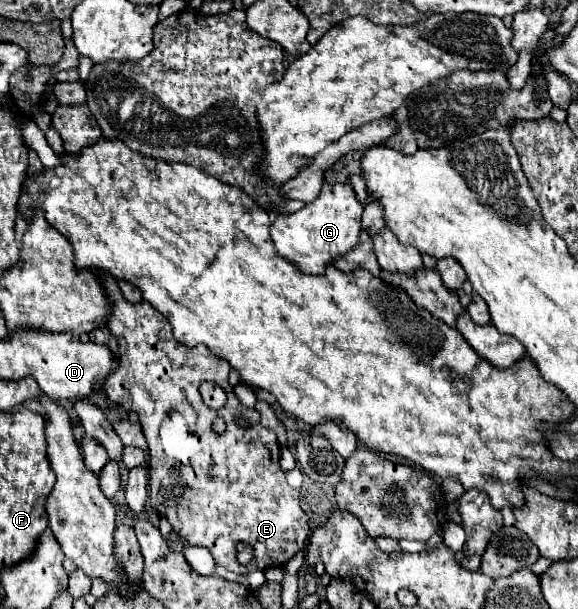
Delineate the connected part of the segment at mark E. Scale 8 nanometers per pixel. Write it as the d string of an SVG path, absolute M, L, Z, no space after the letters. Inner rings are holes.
M89 268L105 282L105 290L109 298L113 298L113 314L109 316L107 328L117 338L119 344L119 368L105 380L105 394L111 402L123 406L129 412L135 412L139 416L139 422L143 426L143 434L149 444L149 498L151 508L169 520L175 534L185 540L191 546L205 546L217 564L225 566L227 570L235 574L249 574L253 570L265 572L273 566L287 564L297 552L301 552L309 538L309 522L307 514L301 510L299 504L299 492L291 488L285 482L285 474L279 466L281 460L281 448L277 442L277 436L271 428L263 428L259 424L259 412L255 408L245 408L235 394L231 394L229 388L229 370L231 366L223 360L205 350L205 346L181 346L173 338L173 330L169 326L169 320L161 318L153 306L149 306L145 300L141 304L129 304L119 286L115 284L113 276L106 272L99 272ZM201 382L215 382L223 388L227 388L229 398L227 404L221 410L211 410L201 394L199 384ZM235 416L243 416L253 422L253 428L243 430L235 424ZM223 418L225 420L225 432L217 434L213 430L213 420ZM237 542L251 544L255 548L255 556L251 564L241 566L237 564Z

